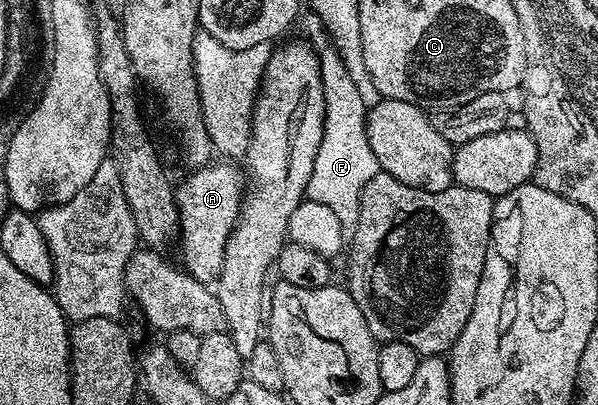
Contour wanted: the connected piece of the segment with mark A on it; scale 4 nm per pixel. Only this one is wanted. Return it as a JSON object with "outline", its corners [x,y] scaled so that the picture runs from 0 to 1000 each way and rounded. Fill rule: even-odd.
{"outline":[[[349,400],[329,412],[308,447],[293,457],[294,519],[301,531],[301,632],[308,640],[306,669],[321,681],[331,699],[348,706],[363,689],[373,657],[373,630],[378,627],[380,590],[395,558],[401,528],[401,501],[408,494],[411,435],[406,422],[395,417],[388,400]]]}

